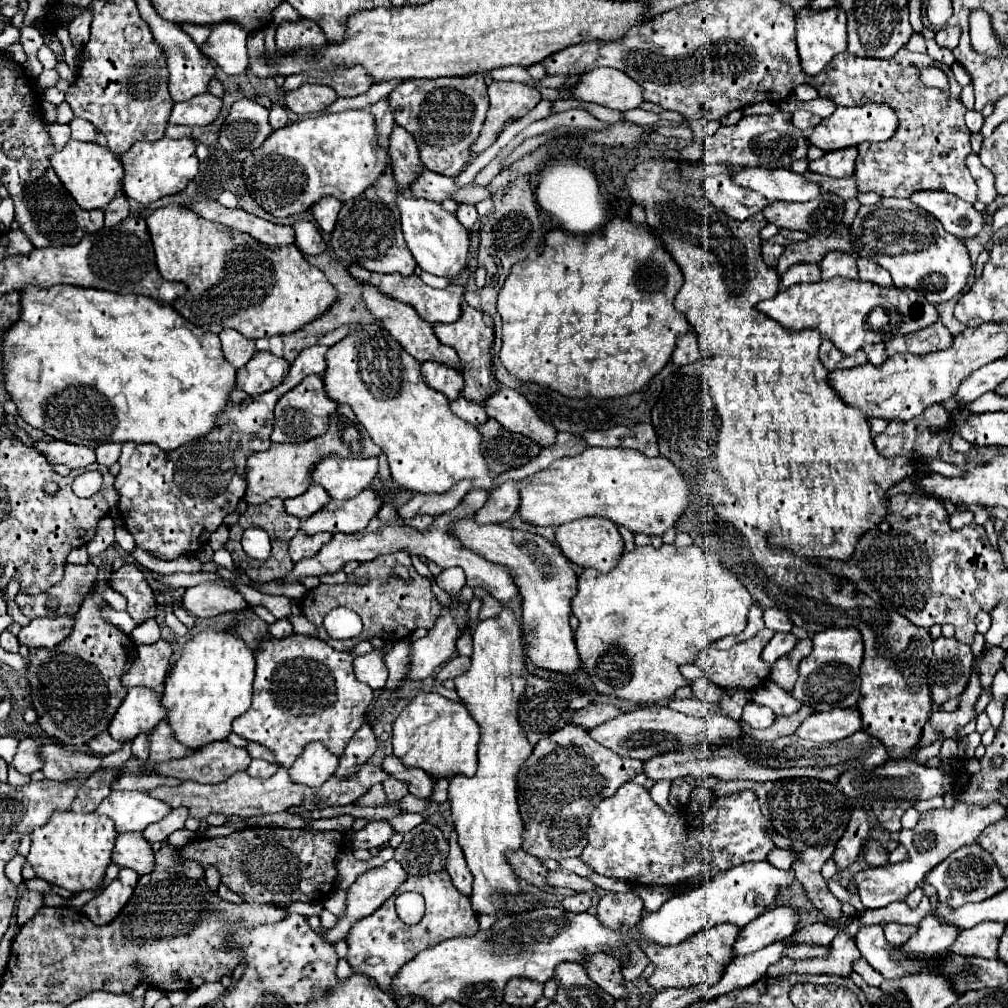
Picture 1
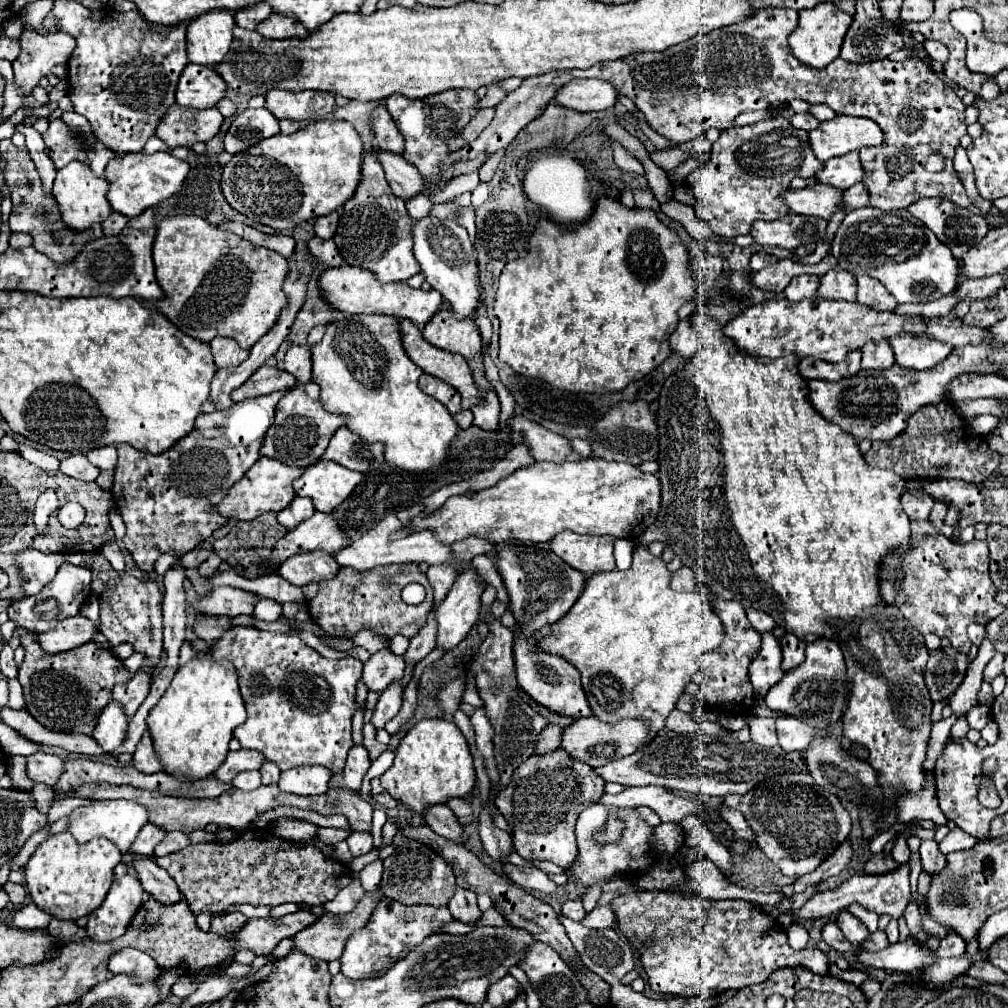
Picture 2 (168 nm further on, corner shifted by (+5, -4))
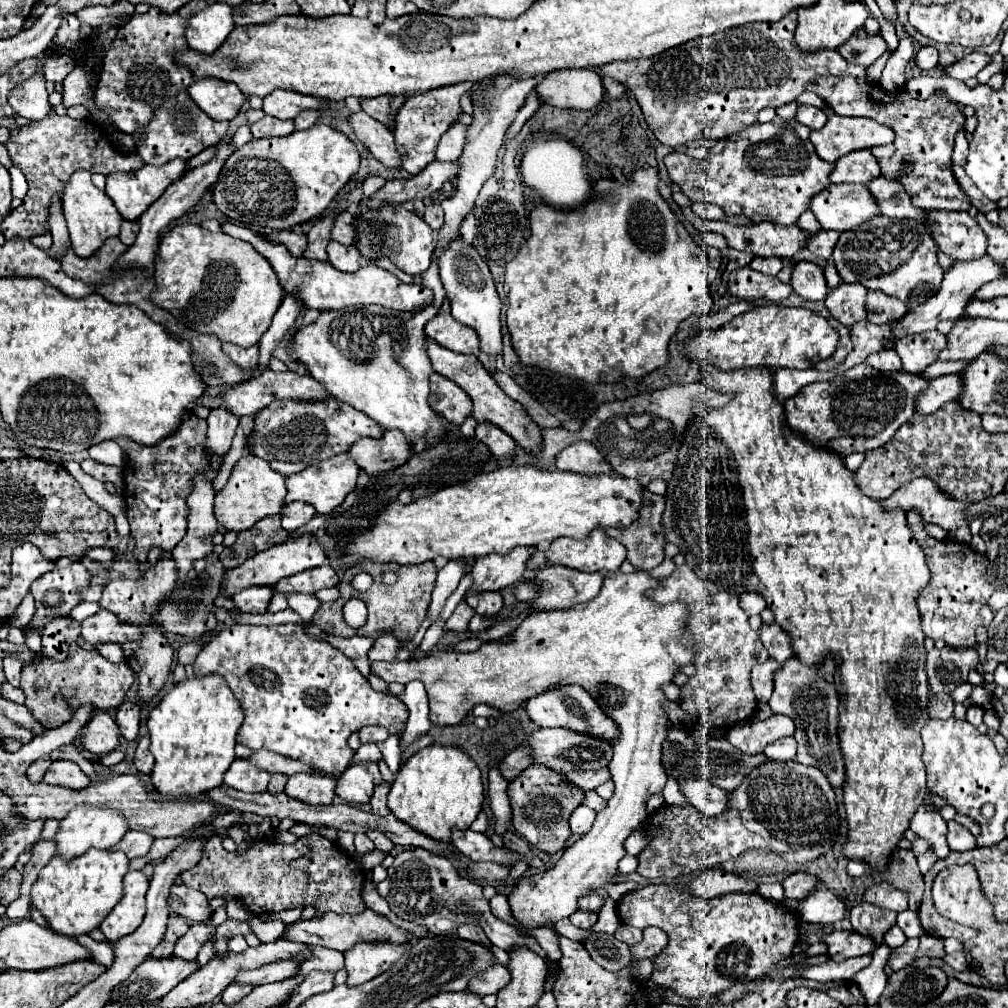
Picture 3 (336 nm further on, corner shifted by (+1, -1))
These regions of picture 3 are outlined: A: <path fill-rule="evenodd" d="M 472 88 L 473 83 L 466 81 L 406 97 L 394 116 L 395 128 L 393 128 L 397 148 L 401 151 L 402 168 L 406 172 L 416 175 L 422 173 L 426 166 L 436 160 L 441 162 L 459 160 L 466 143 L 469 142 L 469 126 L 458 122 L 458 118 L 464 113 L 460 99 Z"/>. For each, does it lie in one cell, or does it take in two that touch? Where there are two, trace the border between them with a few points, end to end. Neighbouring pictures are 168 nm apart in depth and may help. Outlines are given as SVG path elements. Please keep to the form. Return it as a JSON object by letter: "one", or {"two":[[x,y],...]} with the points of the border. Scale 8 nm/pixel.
{"A":{"two":[[458,122],[454,123],[439,138],[435,150],[436,159]]}}

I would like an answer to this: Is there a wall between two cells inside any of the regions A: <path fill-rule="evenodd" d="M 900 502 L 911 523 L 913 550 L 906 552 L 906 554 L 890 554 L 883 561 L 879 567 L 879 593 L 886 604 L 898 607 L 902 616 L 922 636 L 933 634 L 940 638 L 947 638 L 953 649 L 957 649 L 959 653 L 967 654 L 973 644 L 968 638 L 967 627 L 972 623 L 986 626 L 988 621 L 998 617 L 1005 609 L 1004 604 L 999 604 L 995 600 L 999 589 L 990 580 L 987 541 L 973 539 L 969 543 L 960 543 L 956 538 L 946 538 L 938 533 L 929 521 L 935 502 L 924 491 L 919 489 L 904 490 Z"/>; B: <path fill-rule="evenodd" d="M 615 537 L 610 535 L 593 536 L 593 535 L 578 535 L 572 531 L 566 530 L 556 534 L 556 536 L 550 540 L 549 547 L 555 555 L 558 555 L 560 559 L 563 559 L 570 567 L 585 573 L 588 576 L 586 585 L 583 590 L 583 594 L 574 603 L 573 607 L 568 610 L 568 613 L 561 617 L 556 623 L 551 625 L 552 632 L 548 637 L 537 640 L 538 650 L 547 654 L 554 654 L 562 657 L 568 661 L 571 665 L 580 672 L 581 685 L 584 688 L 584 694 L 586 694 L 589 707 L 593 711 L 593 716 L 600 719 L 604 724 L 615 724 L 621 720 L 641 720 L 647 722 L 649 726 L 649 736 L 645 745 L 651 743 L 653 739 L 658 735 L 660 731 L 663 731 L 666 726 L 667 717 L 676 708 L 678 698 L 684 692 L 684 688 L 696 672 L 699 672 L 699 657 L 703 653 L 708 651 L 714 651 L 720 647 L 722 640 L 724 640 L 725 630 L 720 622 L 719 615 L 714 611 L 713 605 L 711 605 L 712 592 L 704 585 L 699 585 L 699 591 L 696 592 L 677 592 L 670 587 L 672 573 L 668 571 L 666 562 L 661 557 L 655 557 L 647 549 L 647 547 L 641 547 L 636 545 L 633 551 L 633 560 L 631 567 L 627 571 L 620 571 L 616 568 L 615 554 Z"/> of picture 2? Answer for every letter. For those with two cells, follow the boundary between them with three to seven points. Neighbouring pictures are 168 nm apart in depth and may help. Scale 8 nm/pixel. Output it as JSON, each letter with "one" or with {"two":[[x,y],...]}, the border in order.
{"A":"one","B":{"two":[[616,569],[596,572],[588,577]]}}

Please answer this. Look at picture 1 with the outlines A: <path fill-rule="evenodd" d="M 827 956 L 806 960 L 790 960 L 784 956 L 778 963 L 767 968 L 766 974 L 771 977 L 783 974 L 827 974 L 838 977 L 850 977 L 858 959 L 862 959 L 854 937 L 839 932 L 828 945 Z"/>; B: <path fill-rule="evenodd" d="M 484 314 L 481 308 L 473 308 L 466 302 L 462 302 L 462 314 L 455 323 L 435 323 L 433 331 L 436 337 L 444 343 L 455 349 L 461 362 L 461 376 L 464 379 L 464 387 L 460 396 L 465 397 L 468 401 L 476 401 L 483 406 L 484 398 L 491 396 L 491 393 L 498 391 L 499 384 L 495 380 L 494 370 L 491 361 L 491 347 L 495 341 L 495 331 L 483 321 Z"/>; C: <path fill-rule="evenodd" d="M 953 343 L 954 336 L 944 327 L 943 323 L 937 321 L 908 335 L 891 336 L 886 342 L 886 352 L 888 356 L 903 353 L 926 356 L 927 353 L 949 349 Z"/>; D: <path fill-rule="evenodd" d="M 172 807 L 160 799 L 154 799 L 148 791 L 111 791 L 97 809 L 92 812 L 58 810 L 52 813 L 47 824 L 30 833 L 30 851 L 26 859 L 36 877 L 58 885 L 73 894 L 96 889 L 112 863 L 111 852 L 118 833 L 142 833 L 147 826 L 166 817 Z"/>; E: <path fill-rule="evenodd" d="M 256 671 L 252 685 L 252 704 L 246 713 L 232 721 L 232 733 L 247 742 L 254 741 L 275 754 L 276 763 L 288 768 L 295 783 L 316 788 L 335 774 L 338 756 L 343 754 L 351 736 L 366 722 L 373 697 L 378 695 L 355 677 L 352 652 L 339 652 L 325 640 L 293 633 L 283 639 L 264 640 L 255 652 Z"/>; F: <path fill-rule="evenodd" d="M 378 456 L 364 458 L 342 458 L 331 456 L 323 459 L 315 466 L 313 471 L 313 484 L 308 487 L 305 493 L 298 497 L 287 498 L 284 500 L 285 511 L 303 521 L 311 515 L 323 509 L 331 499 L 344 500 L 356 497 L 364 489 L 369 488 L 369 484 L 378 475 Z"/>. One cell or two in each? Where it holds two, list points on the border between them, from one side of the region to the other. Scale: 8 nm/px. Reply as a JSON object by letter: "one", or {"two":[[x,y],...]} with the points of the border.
{"A":"one","B":"one","C":"one","D":{"two":[[94,811],[107,816],[112,821],[117,833]]},"E":{"two":[[337,756],[320,740],[312,740],[287,767]]},"F":{"two":[[313,483],[320,484],[331,498]]}}

